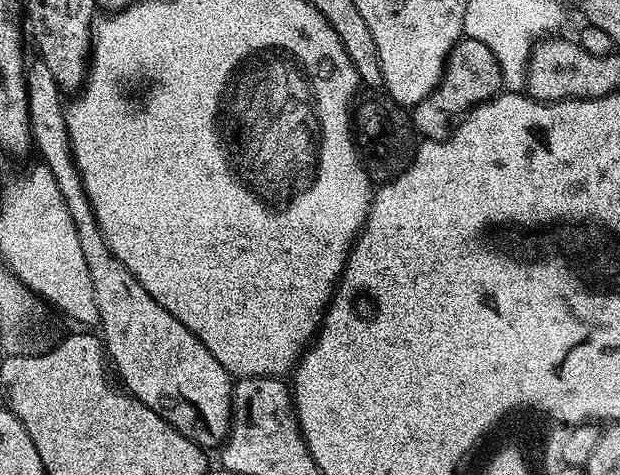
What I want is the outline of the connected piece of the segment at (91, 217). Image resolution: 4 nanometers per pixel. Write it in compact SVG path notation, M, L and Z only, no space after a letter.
M39 57L28 64L25 88L29 106L29 138L35 151L37 147L41 154L38 155L40 162L51 169L51 177L55 177L55 185L59 185L59 193L63 193L63 205L67 205L67 213L71 213L71 221L75 221L79 245L83 248L83 257L91 272L91 285L95 288L99 334L108 362L117 366L116 378L128 394L143 401L147 409L155 409L155 413L183 433L183 437L198 443L203 449L220 448L233 421L234 380L229 371L211 357L207 345L203 345L187 325L175 321L175 317L171 317L171 313L167 313L167 309L163 309L163 305L159 305L159 301L139 285L131 269L111 253L75 165L63 99L61 103L63 92L53 79L51 69L47 69Z

